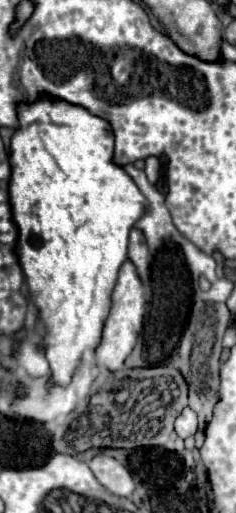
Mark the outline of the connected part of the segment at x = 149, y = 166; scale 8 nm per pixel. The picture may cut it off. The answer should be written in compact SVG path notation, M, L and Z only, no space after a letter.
M147 158L145 160L145 174L147 174L147 178L149 178L151 184L159 182L159 170L161 170L159 158Z

